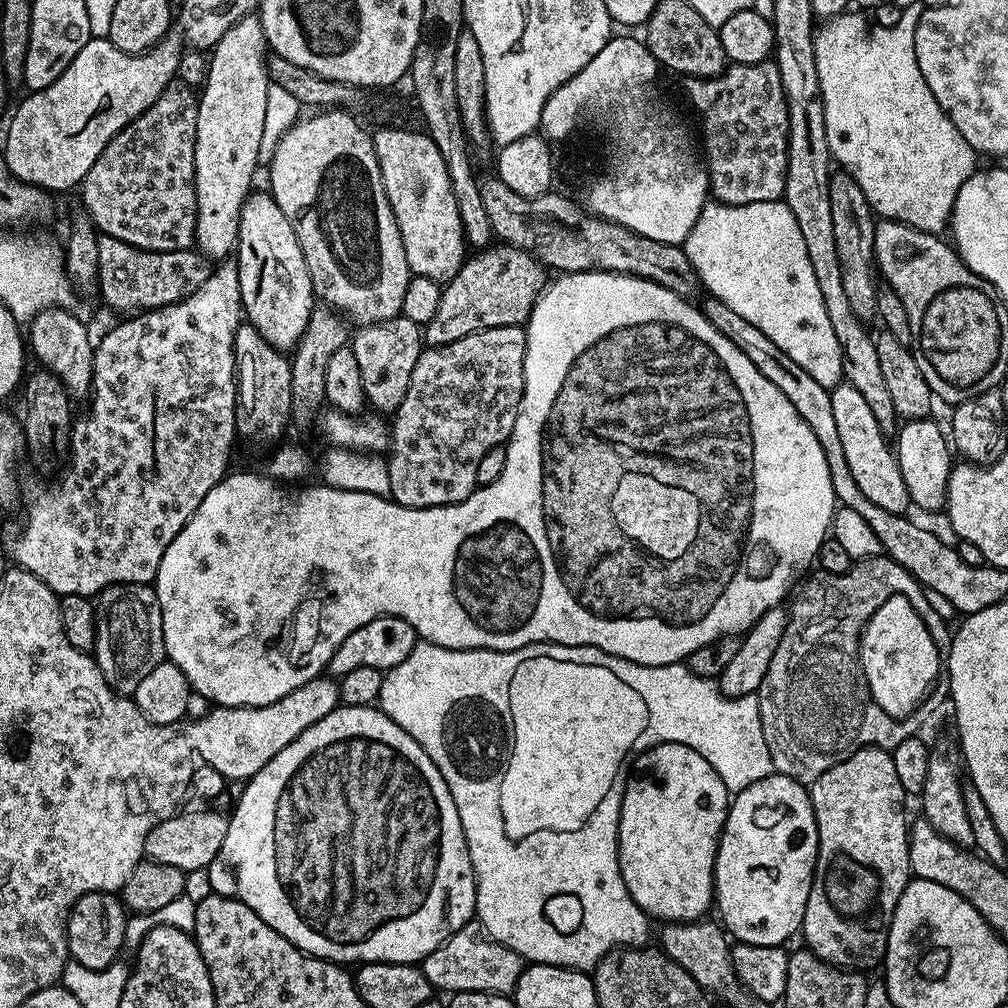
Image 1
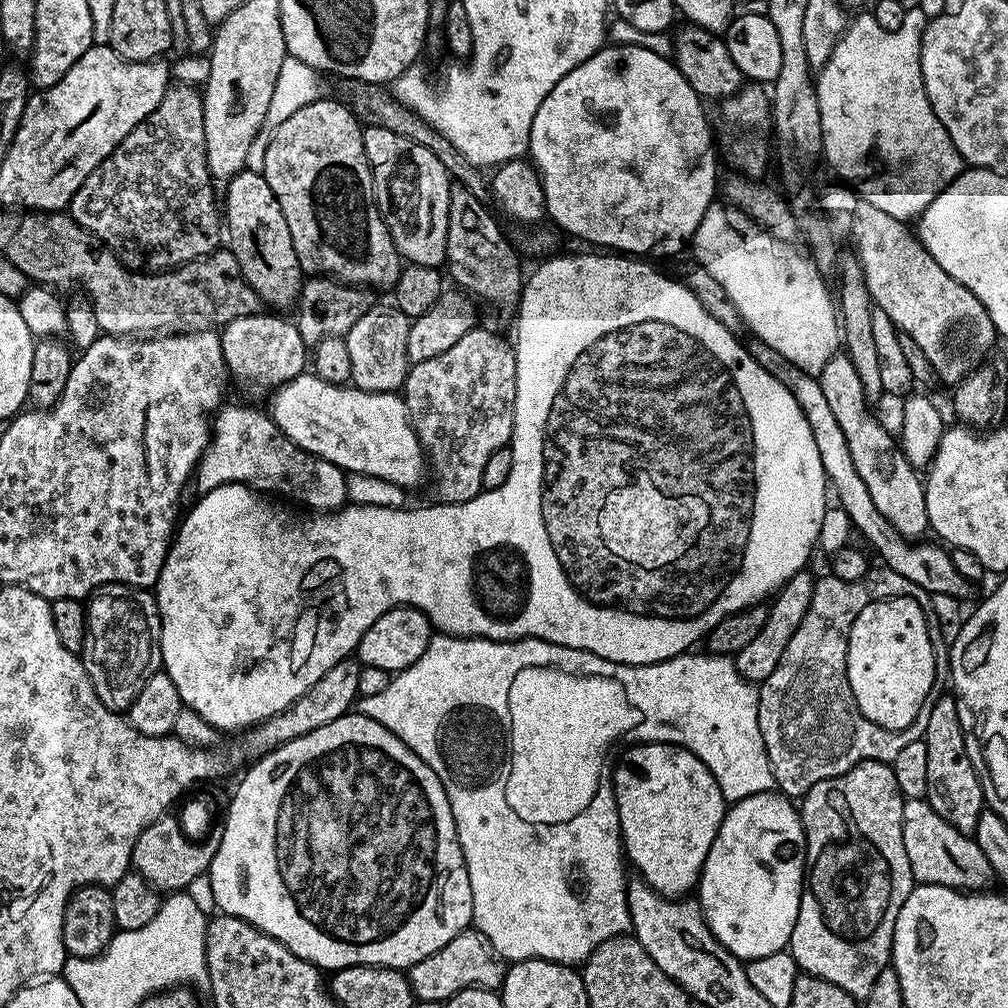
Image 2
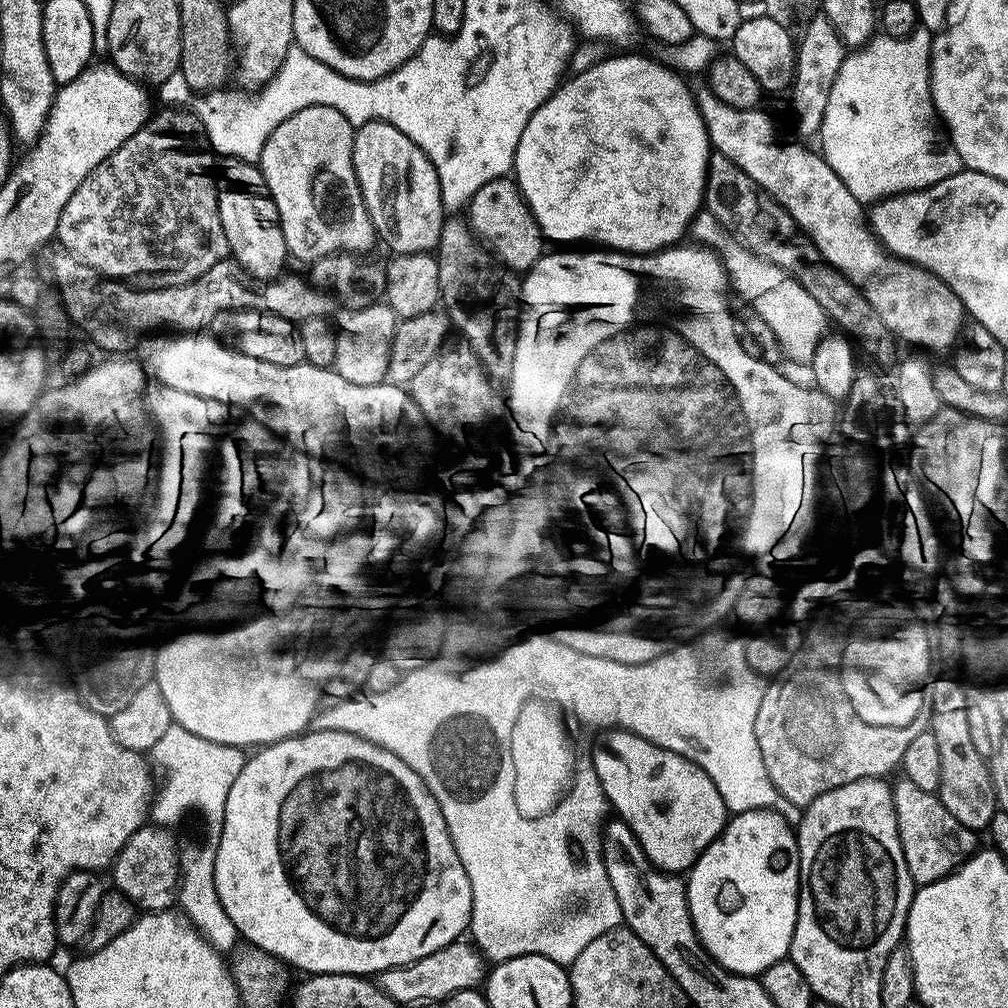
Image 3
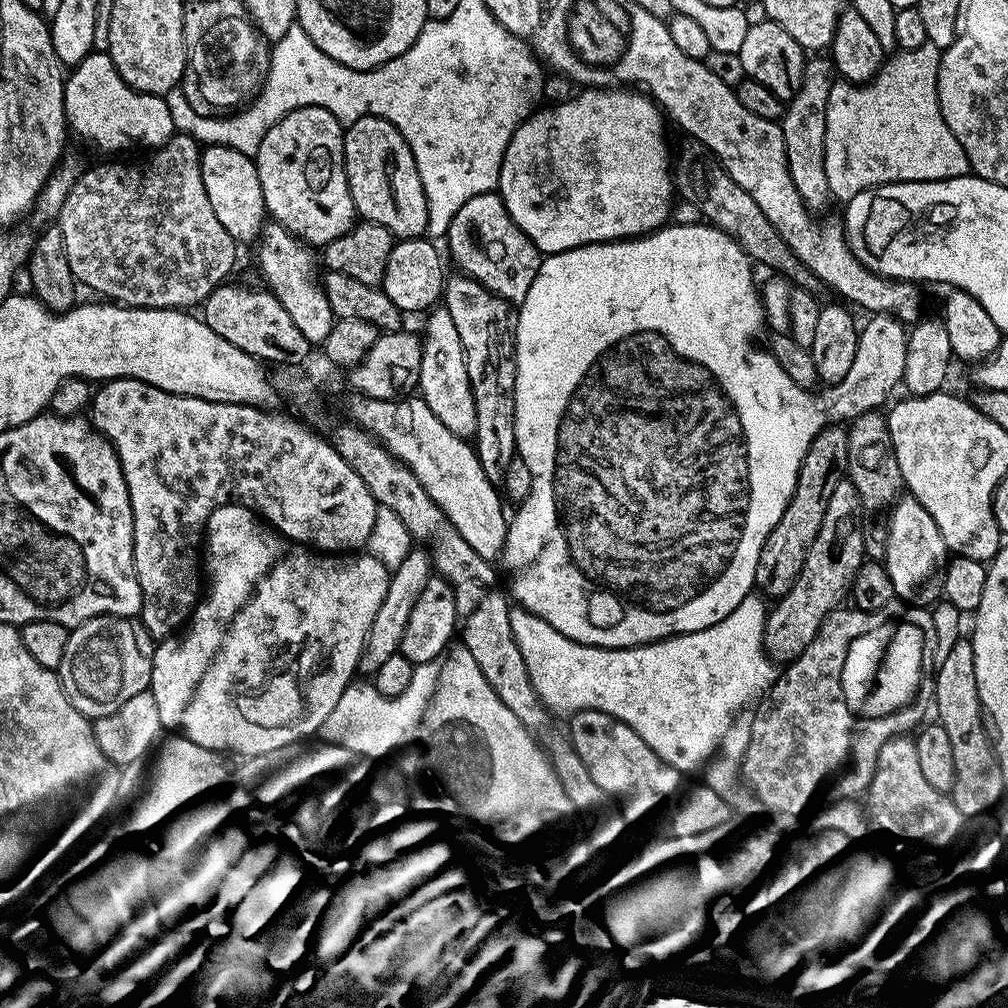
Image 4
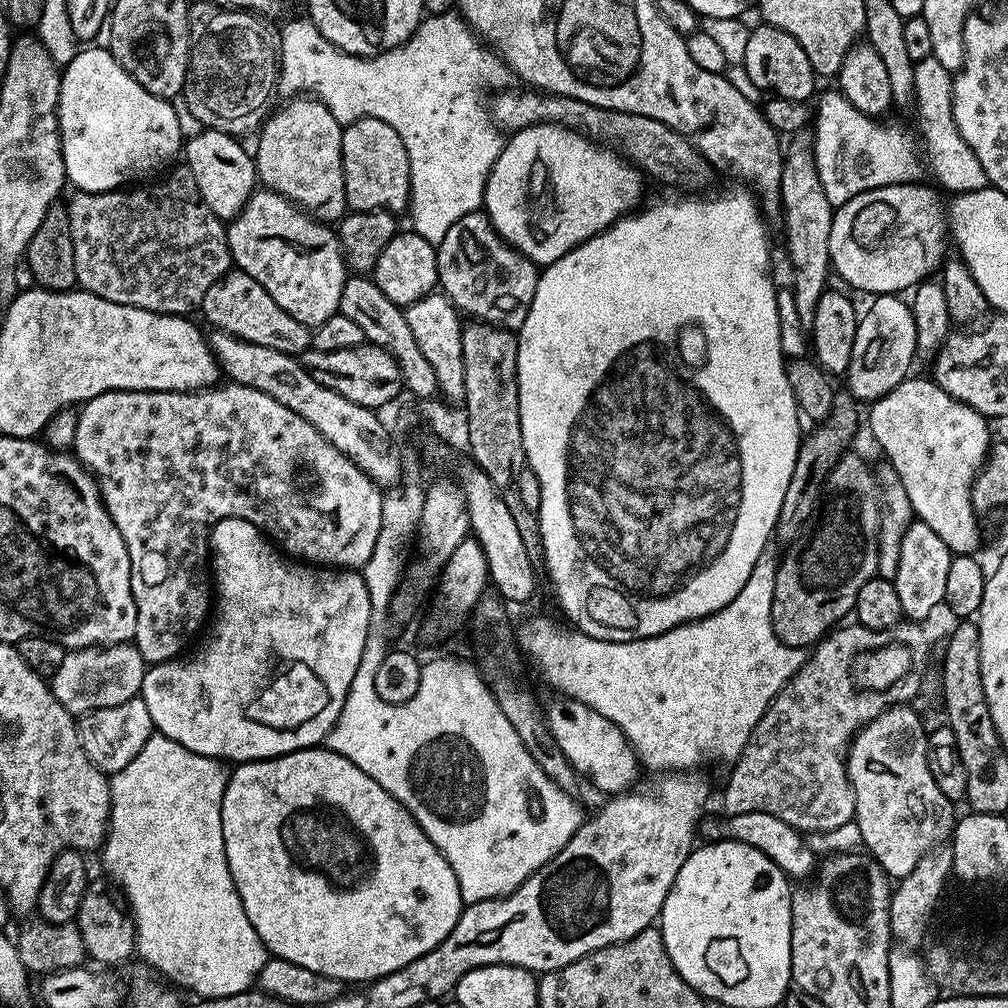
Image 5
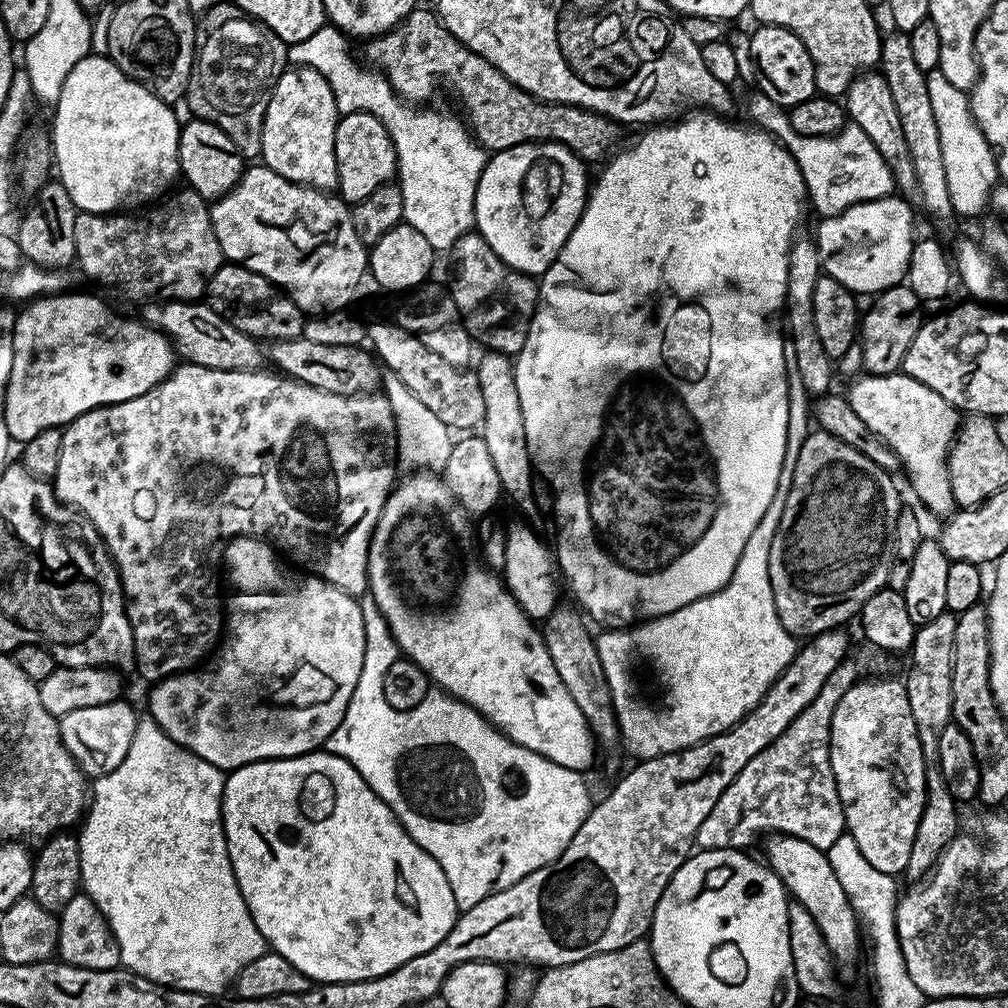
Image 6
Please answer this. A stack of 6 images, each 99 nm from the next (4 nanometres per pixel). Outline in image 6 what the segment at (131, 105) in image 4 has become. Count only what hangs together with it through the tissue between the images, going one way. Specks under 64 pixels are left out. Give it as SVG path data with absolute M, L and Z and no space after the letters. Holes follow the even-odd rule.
M89 54L86 58L82 58L82 62L78 62L78 66L74 66L74 70L70 70L70 74L66 74L66 82L62 82L62 94L58 98L58 102L54 106L56 112L52 116L52 128L50 127L50 143L52 146L52 154L54 157L54 172L58 177L58 183L66 186L66 194L70 194L70 198L74 202L74 206L81 212L102 212L105 214L116 214L121 210L132 210L135 204L144 204L147 200L152 200L155 196L163 197L169 191L175 180L180 176L180 163L178 162L178 138L180 137L181 125L174 118L172 113L172 105L164 100L159 100L153 92L146 86L142 86L136 80L131 80L116 63L107 55Z

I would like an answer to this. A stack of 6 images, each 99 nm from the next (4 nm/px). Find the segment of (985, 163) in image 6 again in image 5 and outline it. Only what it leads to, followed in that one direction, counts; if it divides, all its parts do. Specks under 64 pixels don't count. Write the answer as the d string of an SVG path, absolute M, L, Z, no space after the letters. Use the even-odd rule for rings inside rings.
M931 56L916 61L914 70L914 86L916 95L914 111L920 119L920 132L924 135L924 148L928 151L928 164L940 182L941 189L949 188L949 193L976 192L980 188L989 187L986 170L982 170L982 162L974 156L974 150L966 144L966 138L958 134L958 126L954 122L952 109L952 78L953 73Z

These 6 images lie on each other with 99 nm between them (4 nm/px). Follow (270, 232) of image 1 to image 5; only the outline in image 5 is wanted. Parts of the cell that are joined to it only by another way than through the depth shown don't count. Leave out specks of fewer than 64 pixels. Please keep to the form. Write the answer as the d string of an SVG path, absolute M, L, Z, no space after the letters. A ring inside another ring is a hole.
M204 128L197 136L187 137L182 148L182 160L190 174L194 174L194 182L198 182L198 190L206 206L214 210L219 220L235 220L248 205L252 193L257 191L258 177L253 153L246 151L243 143L231 132Z

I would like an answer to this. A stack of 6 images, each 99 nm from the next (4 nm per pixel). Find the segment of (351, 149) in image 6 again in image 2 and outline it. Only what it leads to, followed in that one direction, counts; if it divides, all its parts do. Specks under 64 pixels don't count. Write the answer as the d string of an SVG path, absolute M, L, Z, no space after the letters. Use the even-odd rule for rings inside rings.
M364 128L364 149L372 171L372 192L396 251L408 264L440 268L446 254L446 230L453 185L446 166L426 146L385 128Z

